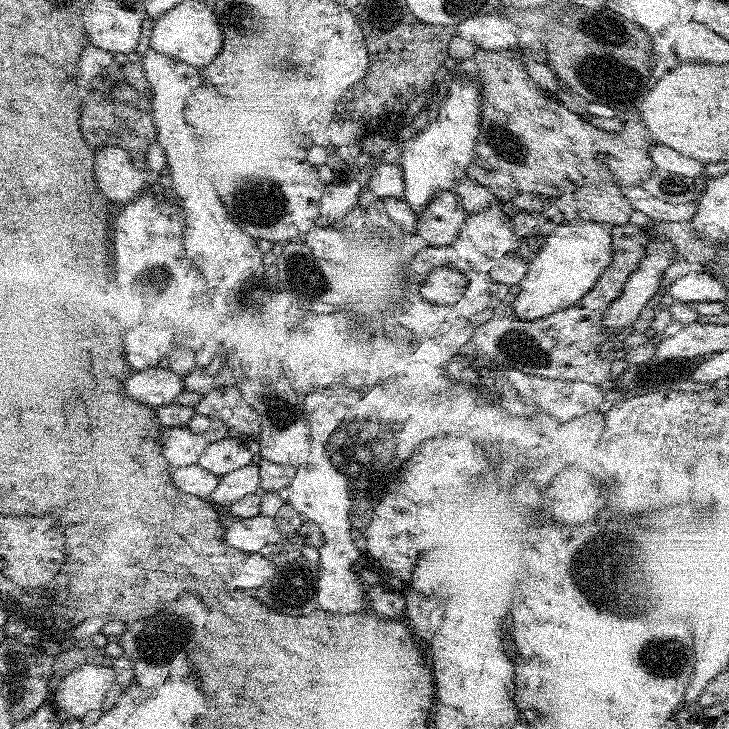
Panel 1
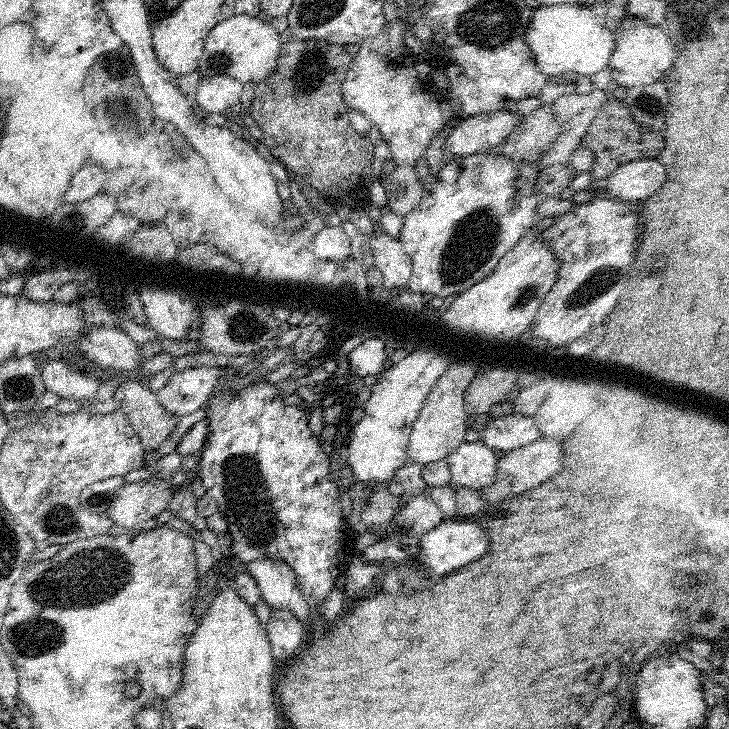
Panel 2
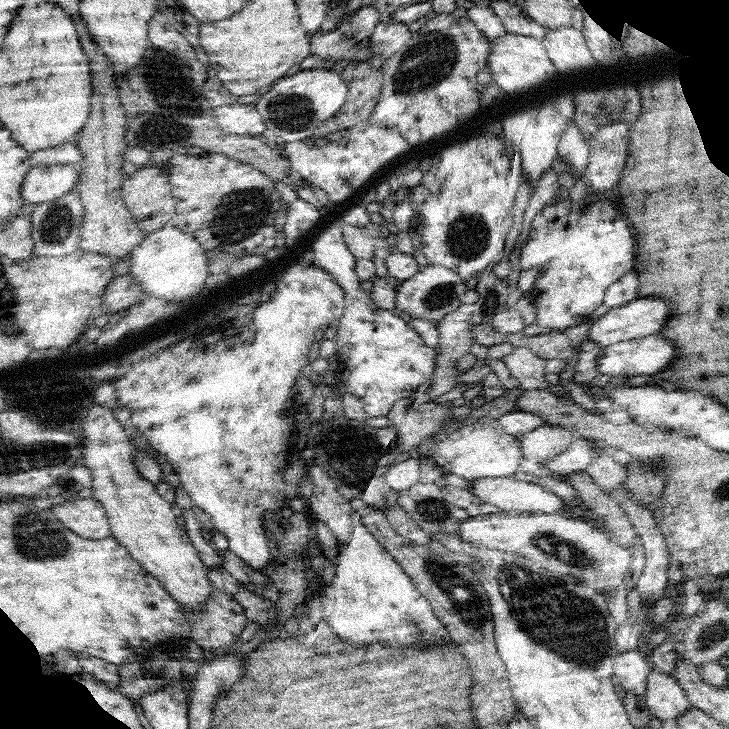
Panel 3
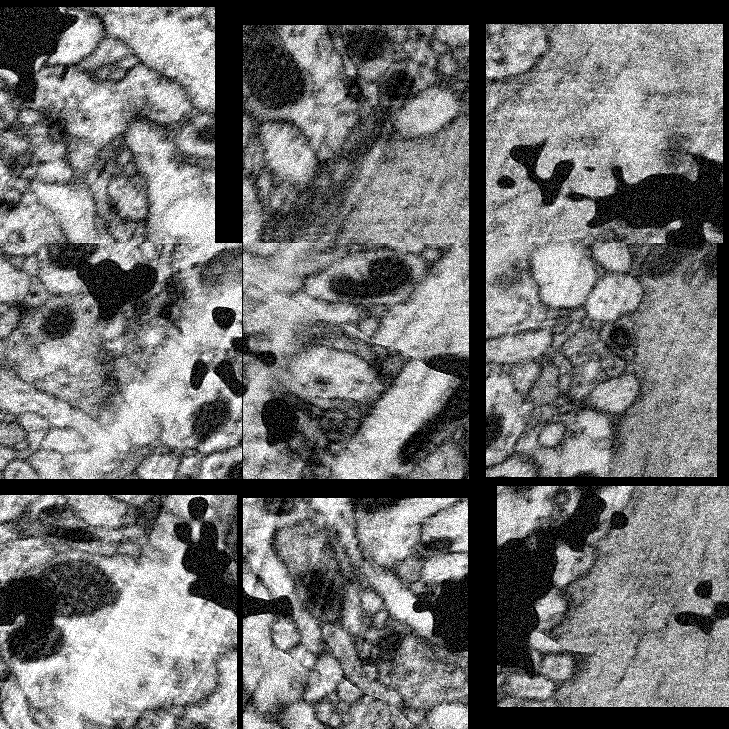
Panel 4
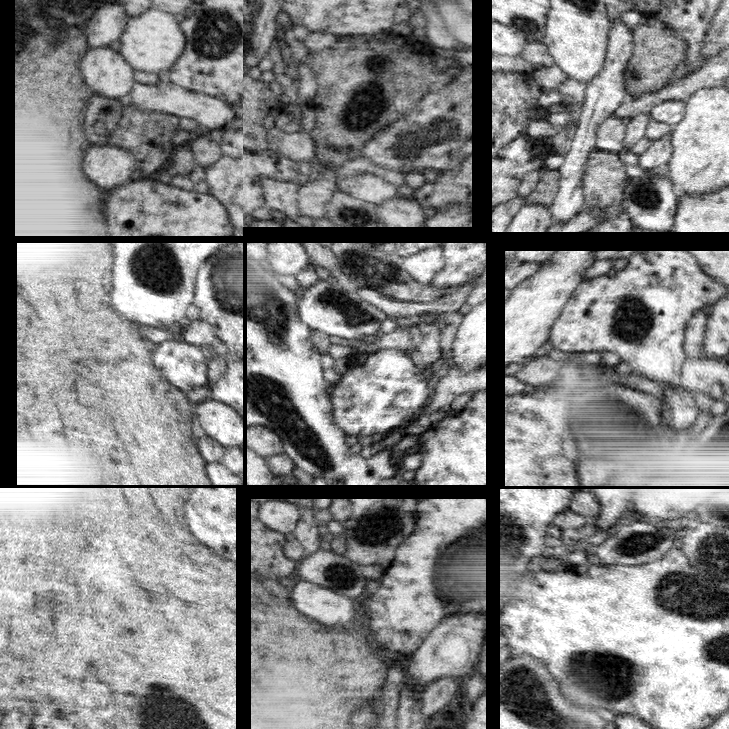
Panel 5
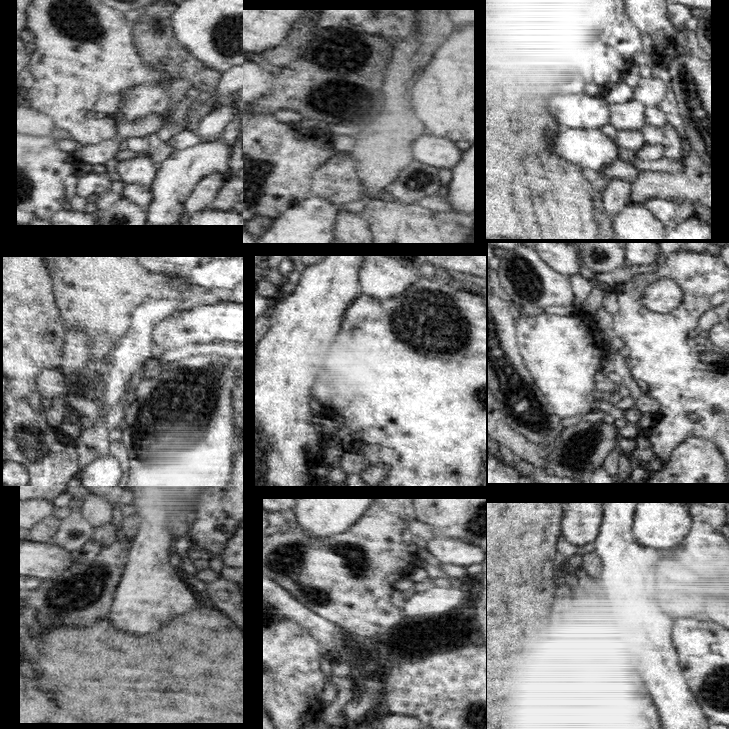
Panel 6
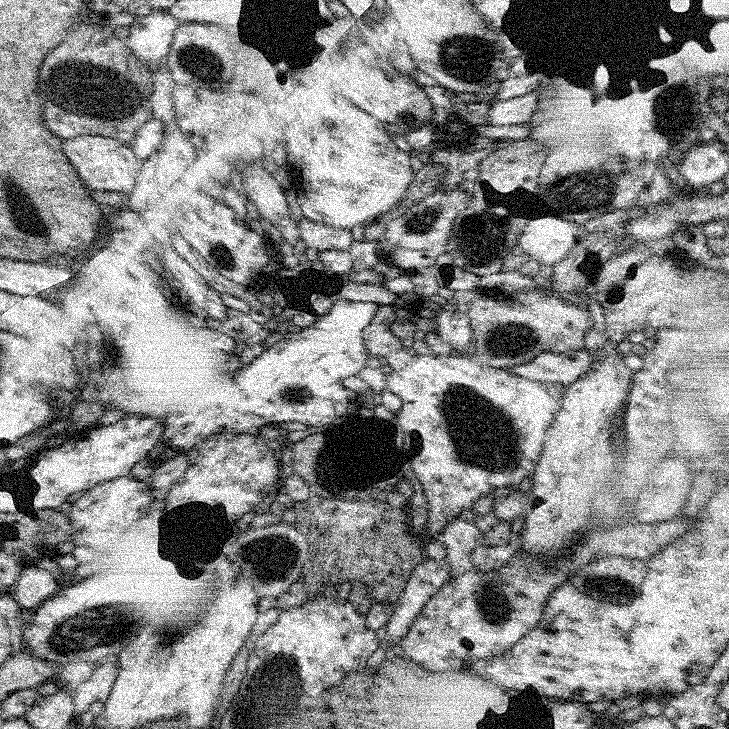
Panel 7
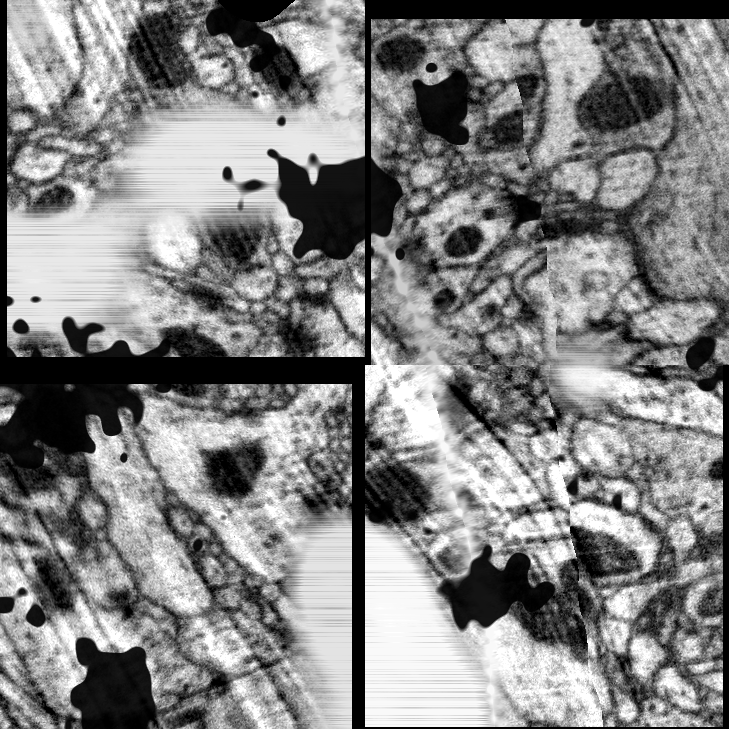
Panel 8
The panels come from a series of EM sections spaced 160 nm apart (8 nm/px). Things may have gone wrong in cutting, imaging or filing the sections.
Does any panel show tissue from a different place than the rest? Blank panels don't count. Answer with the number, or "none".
none

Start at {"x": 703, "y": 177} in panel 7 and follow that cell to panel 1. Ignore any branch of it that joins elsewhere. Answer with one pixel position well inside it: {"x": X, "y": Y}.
{"x": 666, "y": 159}

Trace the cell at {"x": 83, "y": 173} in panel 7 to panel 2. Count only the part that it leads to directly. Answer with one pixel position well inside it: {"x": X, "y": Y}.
{"x": 637, "y": 179}

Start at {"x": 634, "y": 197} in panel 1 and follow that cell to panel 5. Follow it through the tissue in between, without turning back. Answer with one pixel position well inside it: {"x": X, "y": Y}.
{"x": 611, "y": 136}

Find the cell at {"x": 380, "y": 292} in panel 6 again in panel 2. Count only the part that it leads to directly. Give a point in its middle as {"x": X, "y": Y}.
{"x": 134, "y": 504}

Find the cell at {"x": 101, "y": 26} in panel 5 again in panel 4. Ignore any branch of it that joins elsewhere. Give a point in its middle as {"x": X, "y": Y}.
{"x": 608, "y": 248}

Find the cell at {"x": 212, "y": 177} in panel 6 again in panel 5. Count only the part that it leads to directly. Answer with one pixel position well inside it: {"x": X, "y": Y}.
{"x": 423, "y": 266}

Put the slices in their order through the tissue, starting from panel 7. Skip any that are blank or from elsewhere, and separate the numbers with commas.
7, 8, 3, 6, 1, 2, 4, 5

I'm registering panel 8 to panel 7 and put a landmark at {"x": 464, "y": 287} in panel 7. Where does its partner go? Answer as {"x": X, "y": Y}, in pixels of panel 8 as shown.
{"x": 258, "y": 295}

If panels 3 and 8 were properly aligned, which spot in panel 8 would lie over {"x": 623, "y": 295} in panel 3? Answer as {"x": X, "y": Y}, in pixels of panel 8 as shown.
{"x": 625, "y": 308}

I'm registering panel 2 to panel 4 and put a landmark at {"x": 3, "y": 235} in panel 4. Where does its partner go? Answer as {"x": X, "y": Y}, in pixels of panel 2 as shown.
{"x": 55, "y": 457}

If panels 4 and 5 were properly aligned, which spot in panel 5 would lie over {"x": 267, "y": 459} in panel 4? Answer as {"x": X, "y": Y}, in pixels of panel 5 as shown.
{"x": 434, "y": 472}

